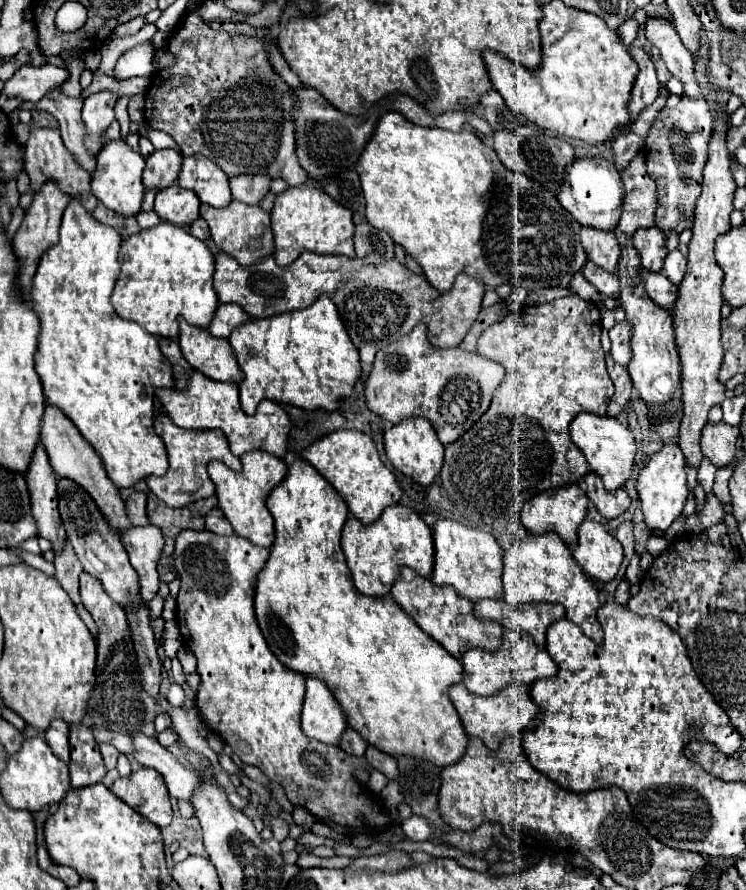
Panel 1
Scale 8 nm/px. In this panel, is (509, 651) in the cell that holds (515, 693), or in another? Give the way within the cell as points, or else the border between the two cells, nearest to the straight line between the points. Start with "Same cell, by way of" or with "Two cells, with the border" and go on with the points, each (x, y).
Two cells, with the border (461, 683), (472, 694), (485, 697), (497, 694), (512, 682), (521, 682), (523, 685), (530, 687)

